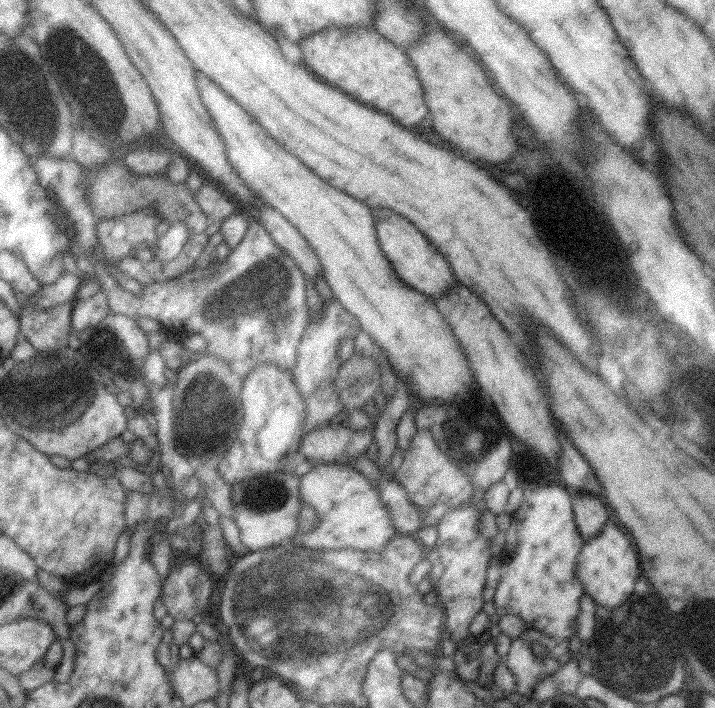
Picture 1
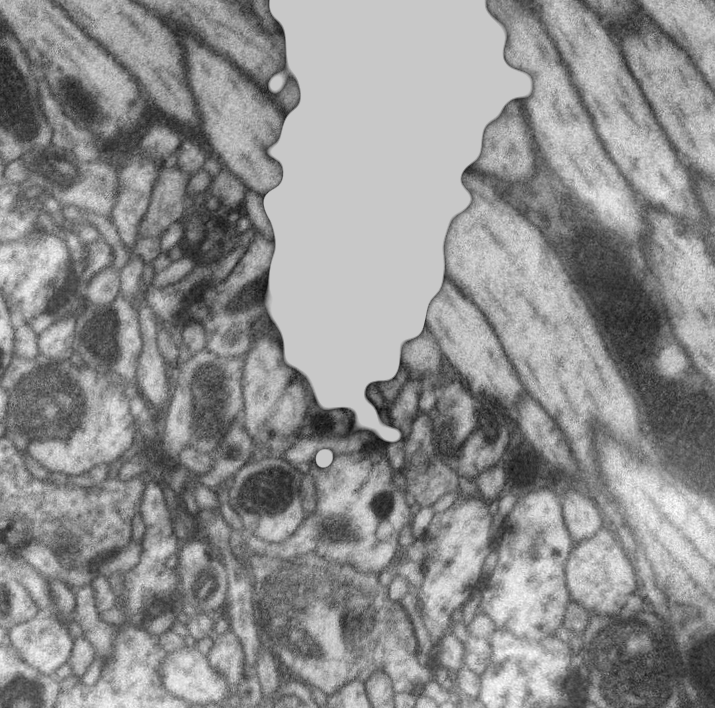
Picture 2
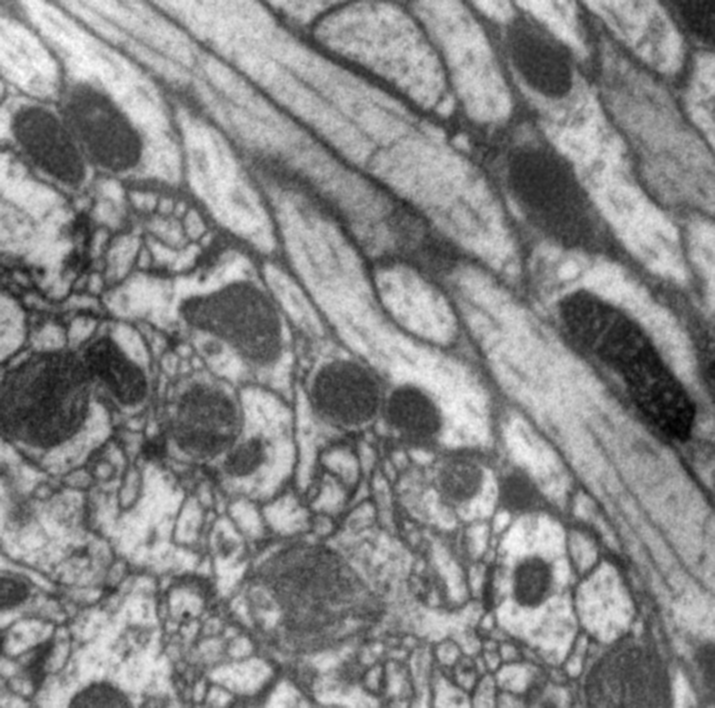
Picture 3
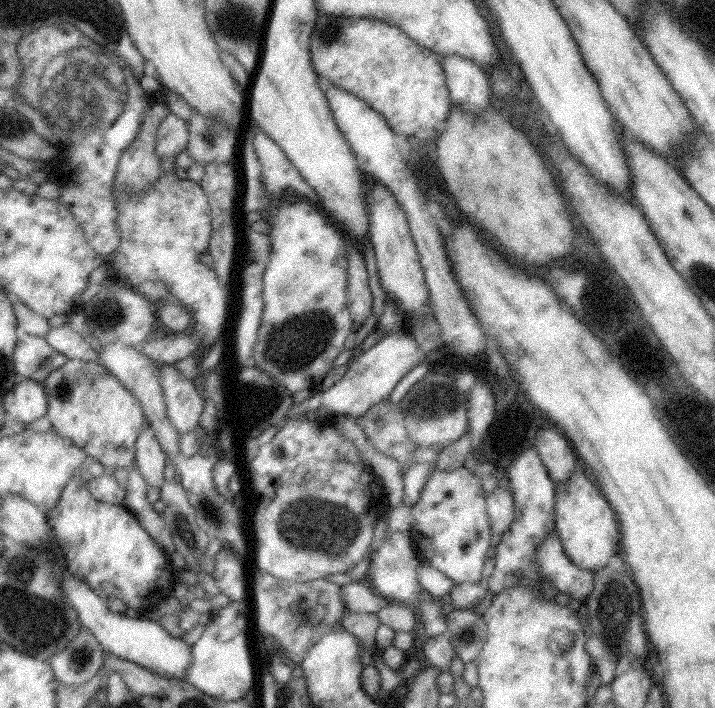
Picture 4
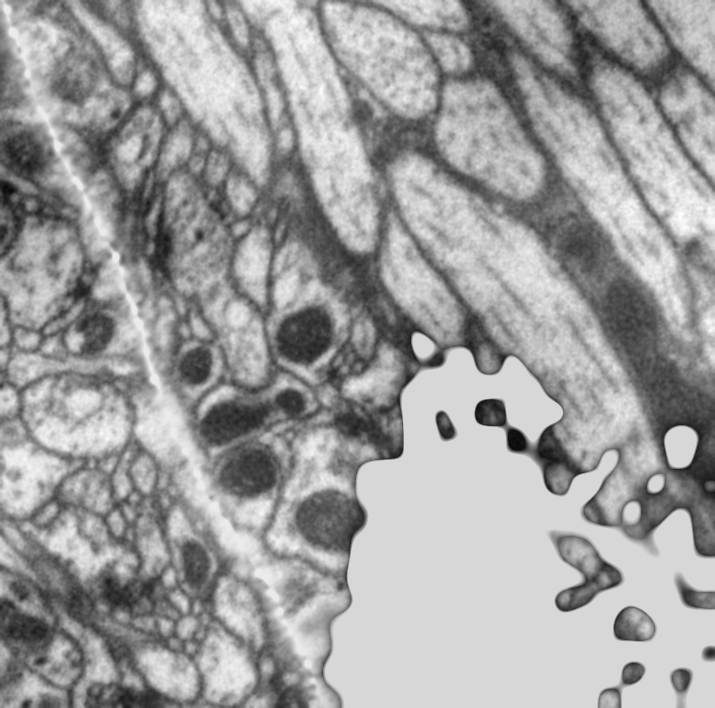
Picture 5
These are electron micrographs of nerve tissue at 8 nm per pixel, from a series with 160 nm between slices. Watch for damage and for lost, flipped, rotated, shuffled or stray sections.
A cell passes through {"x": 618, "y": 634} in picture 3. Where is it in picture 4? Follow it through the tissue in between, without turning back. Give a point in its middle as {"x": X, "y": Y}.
{"x": 585, "y": 522}

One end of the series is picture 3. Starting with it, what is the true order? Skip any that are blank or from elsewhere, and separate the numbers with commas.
3, 1, 2, 5, 4

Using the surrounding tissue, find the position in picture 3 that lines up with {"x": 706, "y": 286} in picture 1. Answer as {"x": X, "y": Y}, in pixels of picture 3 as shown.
{"x": 712, "y": 278}

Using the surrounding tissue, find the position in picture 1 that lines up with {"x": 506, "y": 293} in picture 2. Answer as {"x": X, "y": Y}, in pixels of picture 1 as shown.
{"x": 507, "y": 279}

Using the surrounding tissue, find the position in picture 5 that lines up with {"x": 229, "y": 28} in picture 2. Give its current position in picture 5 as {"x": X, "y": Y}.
{"x": 215, "y": 8}

